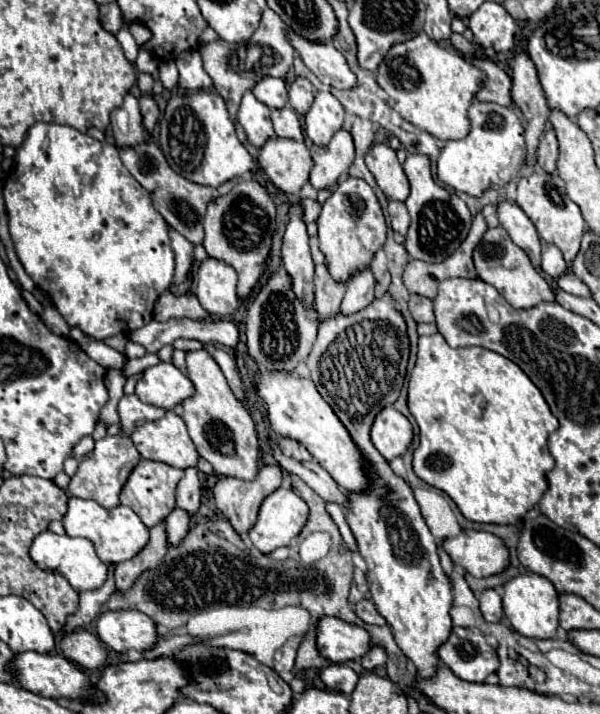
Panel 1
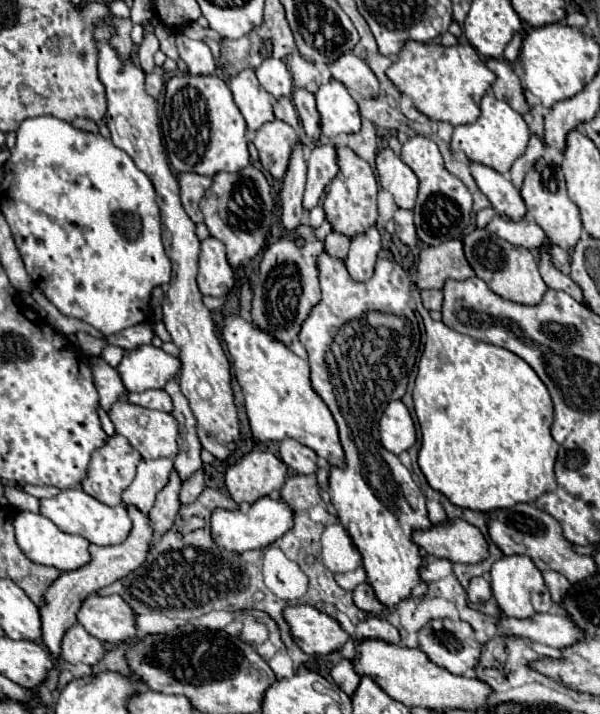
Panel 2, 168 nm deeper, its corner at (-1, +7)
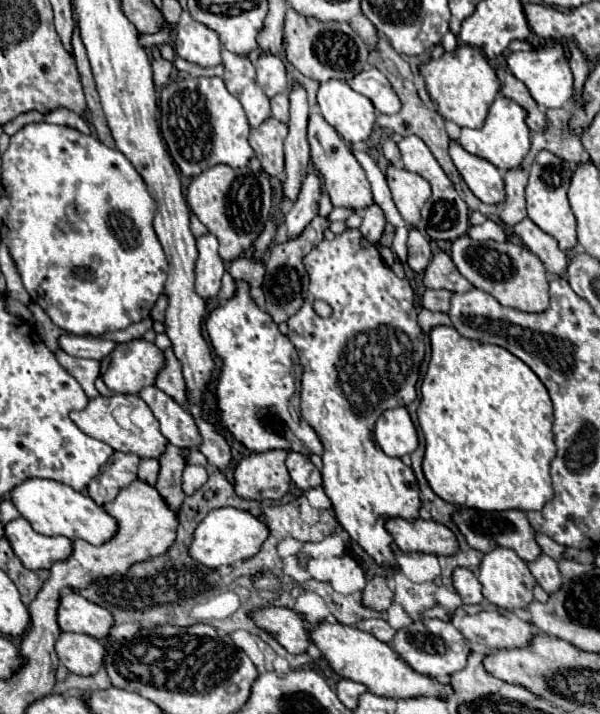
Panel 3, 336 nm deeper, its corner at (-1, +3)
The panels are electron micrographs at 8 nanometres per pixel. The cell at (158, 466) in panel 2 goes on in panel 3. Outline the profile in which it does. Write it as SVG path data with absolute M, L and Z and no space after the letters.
M141 459L141 463L139 463L139 479L155 485L157 473L159 473L159 461L157 459Z

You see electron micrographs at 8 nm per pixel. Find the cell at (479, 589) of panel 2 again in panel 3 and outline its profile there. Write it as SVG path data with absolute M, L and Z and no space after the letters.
M457 567L453 569L453 587L459 593L459 597L463 599L465 605L473 605L473 603L481 603L483 595L481 595L481 583L477 579L477 575L465 567Z

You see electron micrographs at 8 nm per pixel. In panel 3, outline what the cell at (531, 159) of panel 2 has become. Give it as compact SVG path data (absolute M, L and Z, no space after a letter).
M511 169L505 175L505 201L501 203L499 221L505 227L515 227L523 217L527 217L525 211L525 183L527 183L527 171L525 169Z

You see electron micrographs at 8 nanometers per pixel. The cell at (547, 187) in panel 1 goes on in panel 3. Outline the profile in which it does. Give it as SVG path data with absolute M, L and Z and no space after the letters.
M539 151L531 165L529 181L525 187L529 219L539 229L543 229L551 237L555 237L563 251L569 251L577 245L577 221L575 221L575 215L567 201L567 189L571 183L571 175L573 175L573 171L567 165L563 165L563 161L557 155L549 153L549 151Z

